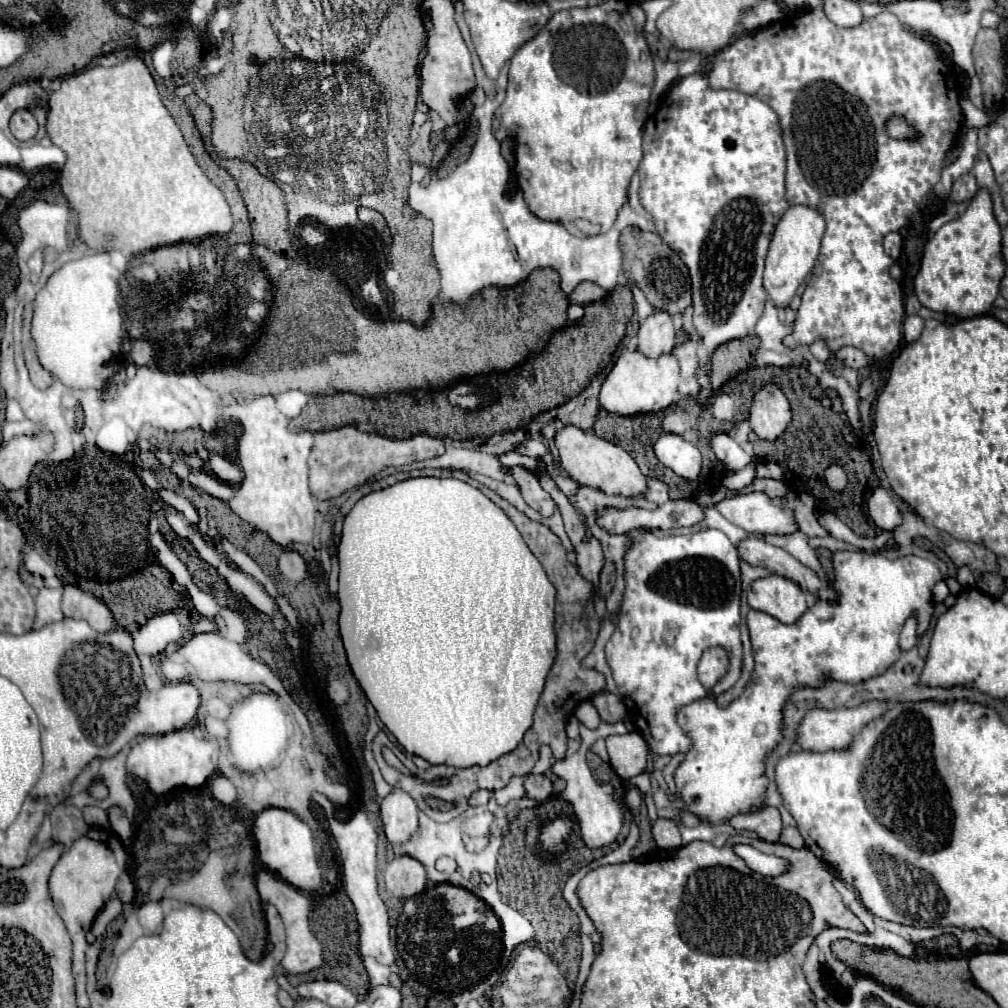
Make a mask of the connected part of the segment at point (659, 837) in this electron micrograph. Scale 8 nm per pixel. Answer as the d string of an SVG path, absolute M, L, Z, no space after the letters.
M657 819L653 823L653 839L661 849L679 849L683 845L677 823L669 819Z

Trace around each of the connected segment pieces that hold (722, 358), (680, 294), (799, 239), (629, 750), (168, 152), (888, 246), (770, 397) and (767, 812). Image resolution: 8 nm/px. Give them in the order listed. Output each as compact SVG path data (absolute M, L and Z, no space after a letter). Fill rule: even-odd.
M745 337L717 347L711 357L711 385L717 393L723 383L733 379L737 373L753 365L753 357L759 349L757 337Z
M629 227L621 233L621 251L623 251L623 273L635 283L647 297L647 301L657 309L665 309L667 313L683 313L691 305L691 285L687 267L681 259L661 241L659 235L651 231L641 231L637 227Z
M791 205L777 223L777 229L771 237L771 245L765 257L765 273L763 273L765 293L775 307L789 307L799 285L811 273L819 255L823 231L825 231L825 219L821 217L821 213L805 205Z
M625 733L625 735L611 735L605 739L607 751L611 757L611 767L623 779L631 775L639 775L647 769L647 743L639 733Z
M129 57L112 67L93 66L65 77L61 87L49 95L47 135L67 153L67 163L61 169L61 191L77 213L79 237L89 249L117 249L131 257L145 249L209 235L227 235L231 231L231 211L223 193L197 165L173 111L163 99L167 93L181 99L176 90L171 79L164 80L156 73L152 62L143 63L139 57Z
M887 233L883 237L883 247L885 247L885 253L891 255L893 259L899 259L899 253L901 253L901 235L899 233Z
M775 385L763 387L751 405L749 425L759 439L775 441L783 435L791 421L791 409L787 397Z
M765 807L757 813L747 813L747 815L735 815L729 819L729 825L733 825L737 831L755 831L759 839L763 841L779 841L783 823L781 815L775 807Z

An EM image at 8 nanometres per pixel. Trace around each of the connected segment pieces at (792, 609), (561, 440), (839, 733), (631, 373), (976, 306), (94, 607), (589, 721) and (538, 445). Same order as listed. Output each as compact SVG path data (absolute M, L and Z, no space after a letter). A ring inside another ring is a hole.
M769 575L753 581L747 603L757 611L773 615L781 623L795 623L807 611L801 587L781 575Z
M567 425L555 435L555 443L557 443L559 455L561 455L563 467L579 485L599 489L605 495L639 497L639 495L647 493L647 477L641 473L635 459L621 447L617 447L605 439L599 439L593 431L581 431L573 425Z
M867 701L865 705L859 705L855 709L837 709L837 711L827 711L827 709L813 709L805 715L799 727L799 745L807 751L831 751L831 749L847 749L853 737L873 719L881 717L889 709L887 701Z
M623 349L623 353L619 355L617 363L613 365L611 373L607 375L599 391L599 407L605 409L607 413L621 417L657 413L667 409L671 403L679 399L677 385L679 385L679 363L671 353L661 355L657 359L649 359L639 351Z
M979 191L969 209L949 223L945 223L925 245L921 269L915 275L915 295L921 305L941 313L955 313L961 319L989 313L999 283L1005 273L1001 255L1001 227L991 211L989 191Z
M75 585L63 587L63 613L71 619L85 619L99 633L107 633L115 627L109 607L101 599L77 589Z
M583 701L577 711L575 717L585 725L585 727L599 727L599 713L595 709L595 705L591 701Z
M531 439L531 441L523 443L523 445L519 445L517 451L523 453L523 455L541 455L541 457L547 455L547 447L539 439Z

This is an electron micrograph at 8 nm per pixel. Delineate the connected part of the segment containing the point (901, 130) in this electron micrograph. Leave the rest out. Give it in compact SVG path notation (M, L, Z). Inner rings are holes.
M893 115L885 121L885 131L891 139L903 139L903 141L909 141L909 139L917 139L917 131L915 127L903 117L903 115Z

